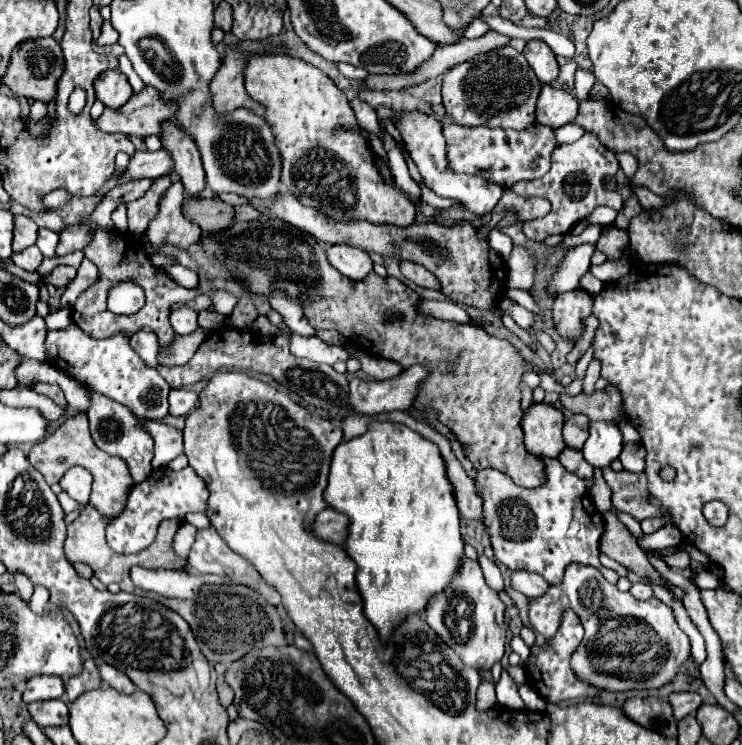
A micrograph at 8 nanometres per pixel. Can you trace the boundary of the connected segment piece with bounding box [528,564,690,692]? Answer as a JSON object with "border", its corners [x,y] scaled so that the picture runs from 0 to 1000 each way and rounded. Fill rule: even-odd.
{"border":[[[768,757],[755,784],[741,787],[733,800],[712,805],[712,830],[717,843],[725,846],[736,859],[744,859],[760,816],[771,816],[790,846],[774,881],[768,881],[768,894],[779,907],[779,913],[795,921],[803,921],[809,926],[827,926],[827,929],[860,926],[860,923],[892,923],[900,915],[906,915],[914,899],[930,886],[930,859],[916,846],[908,830],[908,819],[903,813],[898,813],[884,800],[879,800],[876,805],[857,805],[849,800],[849,795],[836,795],[827,784],[817,781],[814,773],[798,760]]]}

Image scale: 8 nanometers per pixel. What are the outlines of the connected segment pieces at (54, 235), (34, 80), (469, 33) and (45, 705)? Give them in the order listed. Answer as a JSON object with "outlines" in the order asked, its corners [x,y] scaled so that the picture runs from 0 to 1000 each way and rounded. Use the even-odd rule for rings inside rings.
{"outlines":[[[[54,306],[51,309],[51,325],[49,330],[54,333],[54,338],[62,346],[75,346],[75,330],[78,330],[78,311],[65,309],[65,306]]],[[[70,48],[59,51],[59,54],[35,54],[16,72],[16,86],[11,89],[5,113],[24,129],[35,129],[35,132],[67,140],[75,132],[75,118],[78,118],[75,113],[84,99],[86,99],[84,64]]],[[[639,27],[631,38],[628,38],[628,43],[625,43],[625,48],[628,51],[647,51],[647,48],[652,48],[655,43],[660,40],[660,35],[652,30],[652,27]]],[[[59,940],[59,942],[43,942],[38,948],[43,966],[49,972],[59,969],[57,977],[62,974],[89,974],[92,972],[92,948],[84,940]]]]}

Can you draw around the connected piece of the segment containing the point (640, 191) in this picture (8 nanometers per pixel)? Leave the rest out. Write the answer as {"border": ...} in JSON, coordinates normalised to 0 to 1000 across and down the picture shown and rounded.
{"border":[[[852,252],[852,258],[860,263],[865,279],[889,279],[895,274],[895,268],[884,260],[879,260],[873,252]]]}

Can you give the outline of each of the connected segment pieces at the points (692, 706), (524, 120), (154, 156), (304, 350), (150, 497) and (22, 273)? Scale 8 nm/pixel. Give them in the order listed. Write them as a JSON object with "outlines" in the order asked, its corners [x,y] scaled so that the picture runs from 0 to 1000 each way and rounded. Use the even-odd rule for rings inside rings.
{"outlines":[[[[916,929],[916,932],[903,932],[903,945],[908,950],[911,966],[919,966],[927,958],[935,958],[946,948],[946,937],[938,929]]],[[[690,62],[660,67],[625,86],[612,89],[609,94],[604,94],[598,99],[598,110],[596,110],[596,132],[598,132],[596,140],[598,140],[606,161],[612,166],[623,166],[623,169],[655,166],[658,172],[706,174],[720,164],[720,145],[722,145],[725,126],[728,126],[728,110],[725,110],[722,99],[712,89],[709,78],[701,70],[695,70]]],[[[183,201],[175,209],[175,217],[167,226],[167,231],[156,239],[156,250],[164,250],[178,242],[194,242],[194,239],[208,242],[208,239],[226,234],[232,226],[235,226],[235,220],[232,220],[232,212],[226,209],[224,201],[213,201],[213,204]]],[[[394,448],[391,467],[394,467],[394,472],[399,478],[418,481],[418,483],[426,483],[431,489],[445,489],[445,491],[453,489],[453,486],[458,486],[461,481],[466,481],[466,467],[464,464],[442,462],[442,459],[431,456],[429,451],[410,454],[410,451],[396,451]]],[[[229,628],[218,634],[205,634],[194,647],[178,652],[170,685],[146,703],[146,733],[159,744],[183,744],[205,730],[210,709],[221,695],[245,695],[256,687],[278,687],[280,666],[280,652],[261,628],[248,628],[243,634],[232,634]]],[[[5,354],[5,357],[8,357],[8,360],[13,360],[13,362],[16,362],[22,370],[35,376],[36,379],[46,381],[57,380],[58,370],[51,365],[36,365],[28,360],[24,360],[24,357],[19,357],[19,354]]]]}

